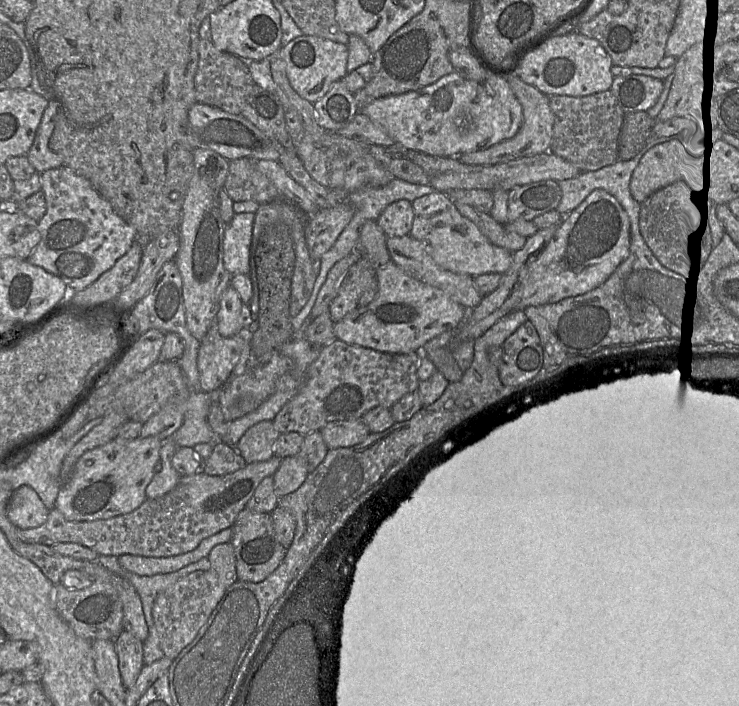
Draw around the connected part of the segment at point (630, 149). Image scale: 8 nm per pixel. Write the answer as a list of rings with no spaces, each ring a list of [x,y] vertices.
[[[646,111],[625,114],[618,138],[617,161],[634,158],[645,146],[654,124]]]

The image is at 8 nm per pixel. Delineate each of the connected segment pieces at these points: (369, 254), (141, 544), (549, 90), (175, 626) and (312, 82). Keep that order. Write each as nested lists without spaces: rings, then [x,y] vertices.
[[[367,220],[360,229],[358,247],[374,265],[378,290],[376,297],[367,306],[357,307],[341,321],[334,324],[334,336],[351,345],[358,345],[383,353],[420,352],[430,339],[447,330],[456,330],[464,321],[465,307],[452,299],[443,290],[426,284],[393,262],[386,246],[387,236],[378,226],[377,221]]]
[[[274,455],[266,461],[247,463],[243,468],[225,475],[208,475],[200,470],[181,477],[176,487],[164,496],[146,499],[134,511],[108,519],[70,521],[53,508],[44,524],[19,529],[18,538],[23,542],[48,546],[77,543],[99,555],[169,557],[184,554],[195,549],[203,539],[231,527],[260,482],[267,476],[273,476],[281,461]]]
[[[578,31],[553,36],[537,49],[529,52],[515,72],[523,82],[544,95],[581,97],[608,91],[612,85],[612,62],[595,39]]]
[[[230,542],[214,546],[207,558],[210,569],[188,574],[160,592],[155,599],[152,615],[159,634],[160,648],[164,656],[170,659],[176,658],[193,641],[226,589],[238,580],[234,548]]]
[[[319,36],[296,37],[282,45],[281,54],[285,62],[286,76],[292,88],[311,103],[322,98],[335,81],[342,80],[348,73],[346,69],[348,46]]]

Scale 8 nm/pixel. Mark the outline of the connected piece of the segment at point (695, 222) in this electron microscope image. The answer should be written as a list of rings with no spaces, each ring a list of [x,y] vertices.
[[[683,181],[660,189],[640,204],[639,230],[646,245],[663,268],[678,273],[683,277],[683,280],[696,279],[717,248],[710,220],[695,202],[695,194],[687,192],[687,186]]]

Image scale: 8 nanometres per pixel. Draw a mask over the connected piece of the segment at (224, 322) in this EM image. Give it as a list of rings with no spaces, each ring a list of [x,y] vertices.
[[[231,285],[227,287],[221,296],[220,308],[216,315],[216,325],[223,337],[245,333],[241,318],[242,305],[237,291]]]

